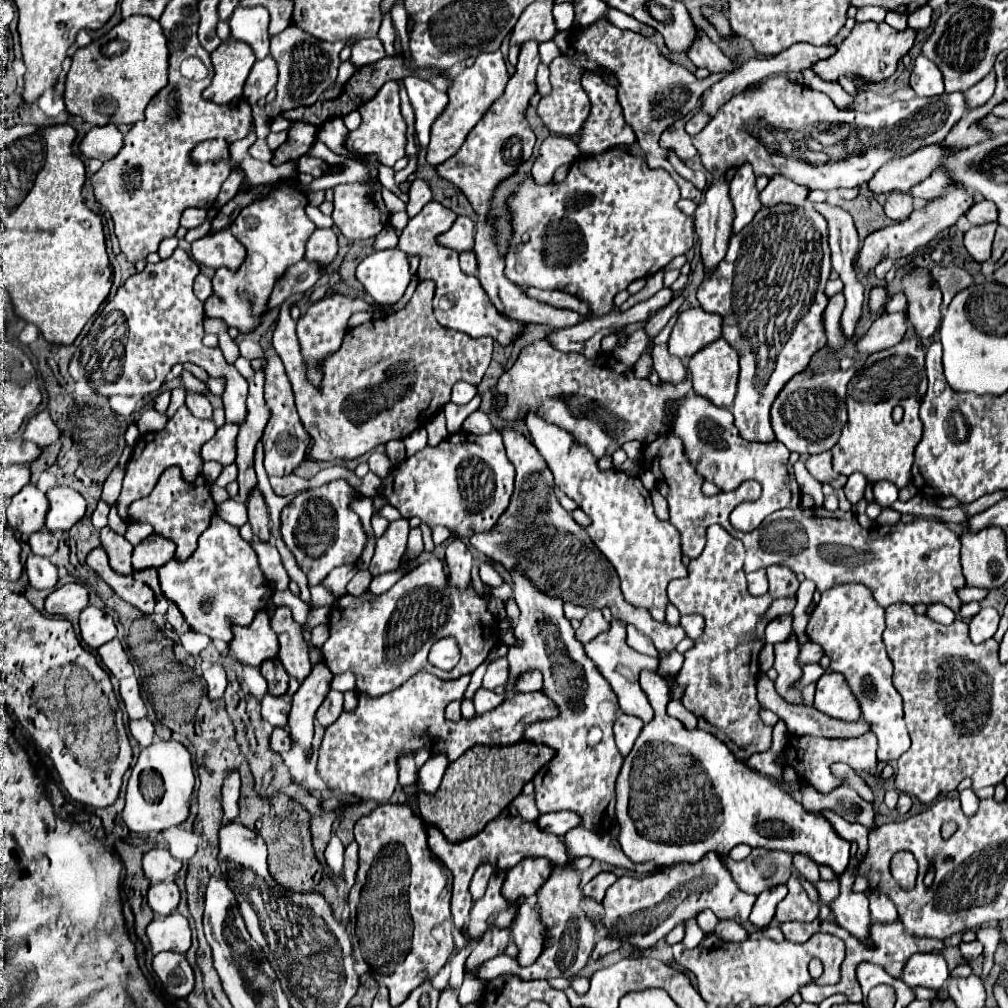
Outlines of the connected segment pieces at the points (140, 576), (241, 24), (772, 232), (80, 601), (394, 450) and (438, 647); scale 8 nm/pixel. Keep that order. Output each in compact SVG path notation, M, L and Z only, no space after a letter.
M142 569L142 571L134 571L134 579L136 579L136 581L146 583L146 585L148 585L148 587L154 591L156 601L166 599L166 595L162 593L160 583L158 583L158 571L156 571L156 569Z
M236 7L228 21L232 29L232 37L248 43L258 61L270 53L268 21L270 21L270 15L264 7Z
M786 205L762 207L746 231L730 237L728 253L718 265L718 271L714 271L714 275L704 279L698 287L698 301L702 309L722 315L722 337L740 355L740 379L732 415L740 435L748 441L774 441L770 427L770 405L786 381L798 371L804 371L810 357L826 345L820 317L828 303L824 287L830 269L826 219L818 211L804 207L794 209Z
M80 583L62 585L46 597L46 611L50 615L80 613L86 605L88 605L88 589Z
M390 441L390 443L386 443L386 455L388 455L388 459L390 459L394 465L400 463L400 461L404 461L404 459L406 459L404 443L402 443L402 441Z
M453 638L440 639L430 649L428 660L432 665L450 671L460 660L460 649Z

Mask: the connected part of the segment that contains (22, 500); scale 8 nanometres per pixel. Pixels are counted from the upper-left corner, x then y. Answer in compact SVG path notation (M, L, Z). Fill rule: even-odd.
M28 483L20 493L16 493L6 507L10 529L32 535L42 529L46 517L46 495Z

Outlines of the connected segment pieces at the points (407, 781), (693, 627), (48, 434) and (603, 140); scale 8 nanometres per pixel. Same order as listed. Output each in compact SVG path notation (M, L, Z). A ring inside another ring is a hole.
M404 757L400 759L400 771L398 771L398 785L404 787L404 785L414 785L416 783L416 775L418 775L418 769L414 767L414 757Z
M682 615L680 625L684 627L686 635L688 635L690 639L694 639L694 641L696 641L696 639L702 635L702 631L704 631L704 619L702 619L700 615Z
M42 411L42 413L36 413L34 417L30 417L26 423L26 429L22 433L24 441L32 441L38 447L46 447L46 445L58 441L58 437L60 437L60 431L54 425L48 411Z
M590 71L582 73L582 87L584 87L584 91L588 93L588 97L592 101L592 111L590 111L588 119L584 121L582 129L576 133L576 145L578 145L580 153L584 153L584 155L598 155L598 153L602 153L602 151L606 151L610 147L634 143L636 135L628 127L628 123L624 121L622 107L620 107L620 103L616 99L616 89L606 85L596 73L590 73Z

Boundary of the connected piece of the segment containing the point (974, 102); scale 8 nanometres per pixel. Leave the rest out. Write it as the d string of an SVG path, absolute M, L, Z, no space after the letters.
M994 71L988 73L982 81L978 81L974 87L970 87L970 89L964 93L966 109L980 107L982 103L986 103L986 101L990 99L992 93L994 93Z

